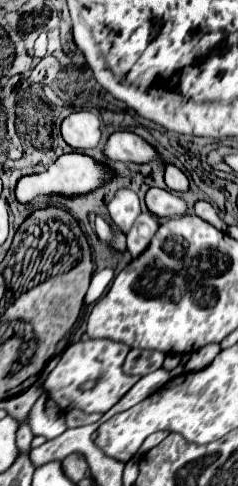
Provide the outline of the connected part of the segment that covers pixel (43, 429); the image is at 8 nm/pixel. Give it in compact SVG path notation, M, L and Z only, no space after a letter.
M43 391L35 405L33 405L29 416L28 423L34 435L40 435L51 440L61 435L67 430L64 420L59 420L61 414L59 407L55 405L55 401L51 401L51 397L47 395L47 391Z

